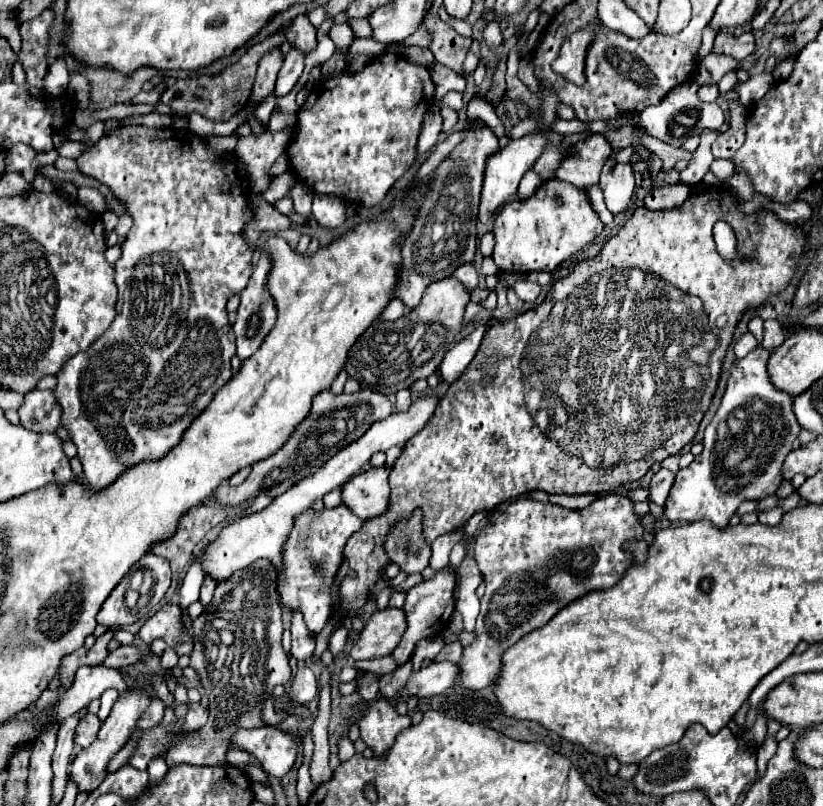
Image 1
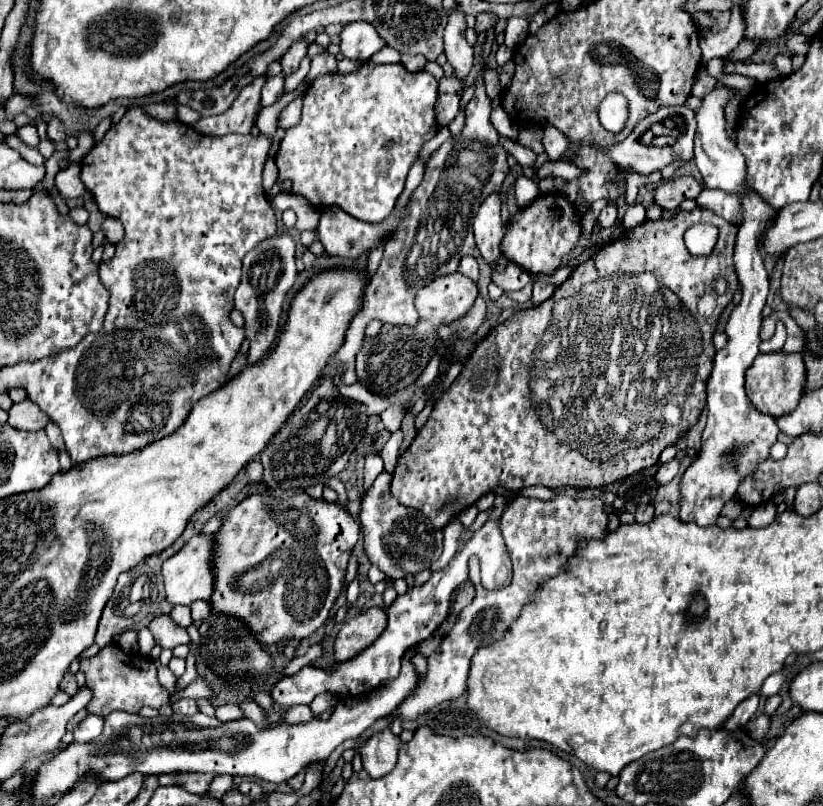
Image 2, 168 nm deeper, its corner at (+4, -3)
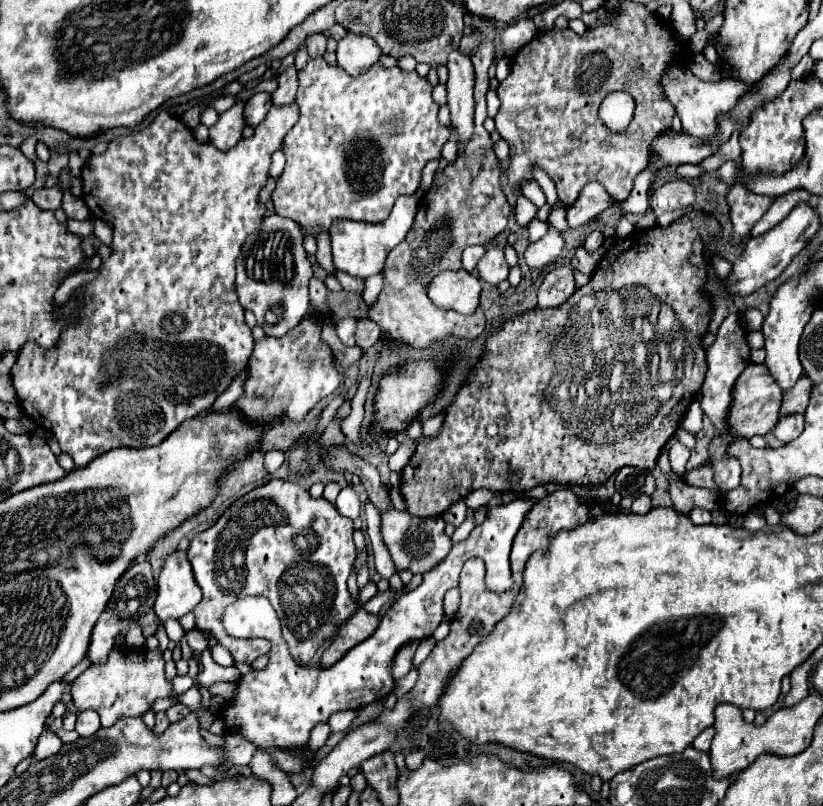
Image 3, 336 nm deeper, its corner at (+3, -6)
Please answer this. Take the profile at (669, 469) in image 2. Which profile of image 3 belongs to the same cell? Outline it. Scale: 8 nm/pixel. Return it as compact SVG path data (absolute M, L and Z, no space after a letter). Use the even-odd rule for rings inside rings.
M680 442L670 448L670 464L672 464L672 470L674 470L678 476L684 476L684 474L686 474L688 456L690 456L690 450L688 450L686 446L682 446Z

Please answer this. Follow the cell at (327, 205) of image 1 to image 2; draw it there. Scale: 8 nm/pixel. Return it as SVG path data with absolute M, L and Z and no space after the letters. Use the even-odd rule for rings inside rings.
M417 159L415 165L411 167L409 175L407 175L405 189L403 189L403 193L399 195L399 201L397 201L393 213L391 213L385 221L381 221L381 223L365 223L365 221L359 221L359 219L355 219L355 217L347 215L347 213L341 211L339 207L325 207L325 209L321 211L321 221L319 221L319 227L317 227L317 237L321 239L325 251L327 251L329 255L339 255L339 257L357 259L357 257L363 255L365 251L371 251L371 249L379 247L381 243L385 243L385 241L399 229L401 221L409 215L409 199L411 199L413 191L419 187L419 183L421 183L421 179L423 179L423 169L425 169L425 167L423 167L421 159Z

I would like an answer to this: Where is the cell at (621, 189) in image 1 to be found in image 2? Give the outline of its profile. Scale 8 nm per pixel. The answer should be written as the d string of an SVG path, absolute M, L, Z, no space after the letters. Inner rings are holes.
M609 203L609 205L603 207L597 223L599 223L601 229L607 229L607 227L615 227L615 221L617 221L617 207Z

